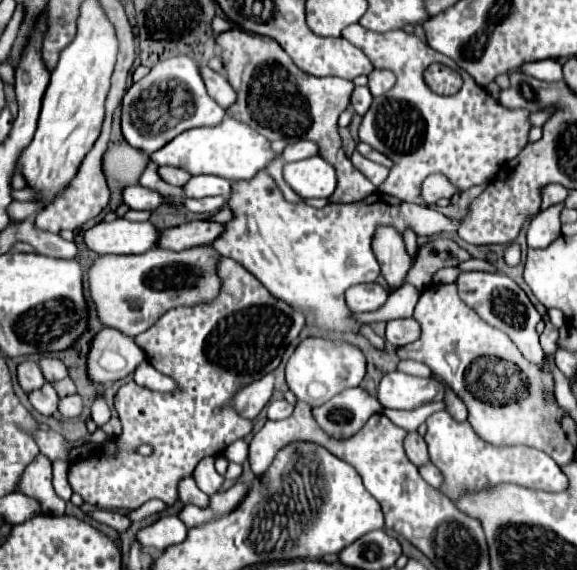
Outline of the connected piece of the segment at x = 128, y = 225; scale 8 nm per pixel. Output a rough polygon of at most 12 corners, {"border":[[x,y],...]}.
{"border":[[101,221],[85,231],[99,255],[139,255],[157,247],[151,221]]}

